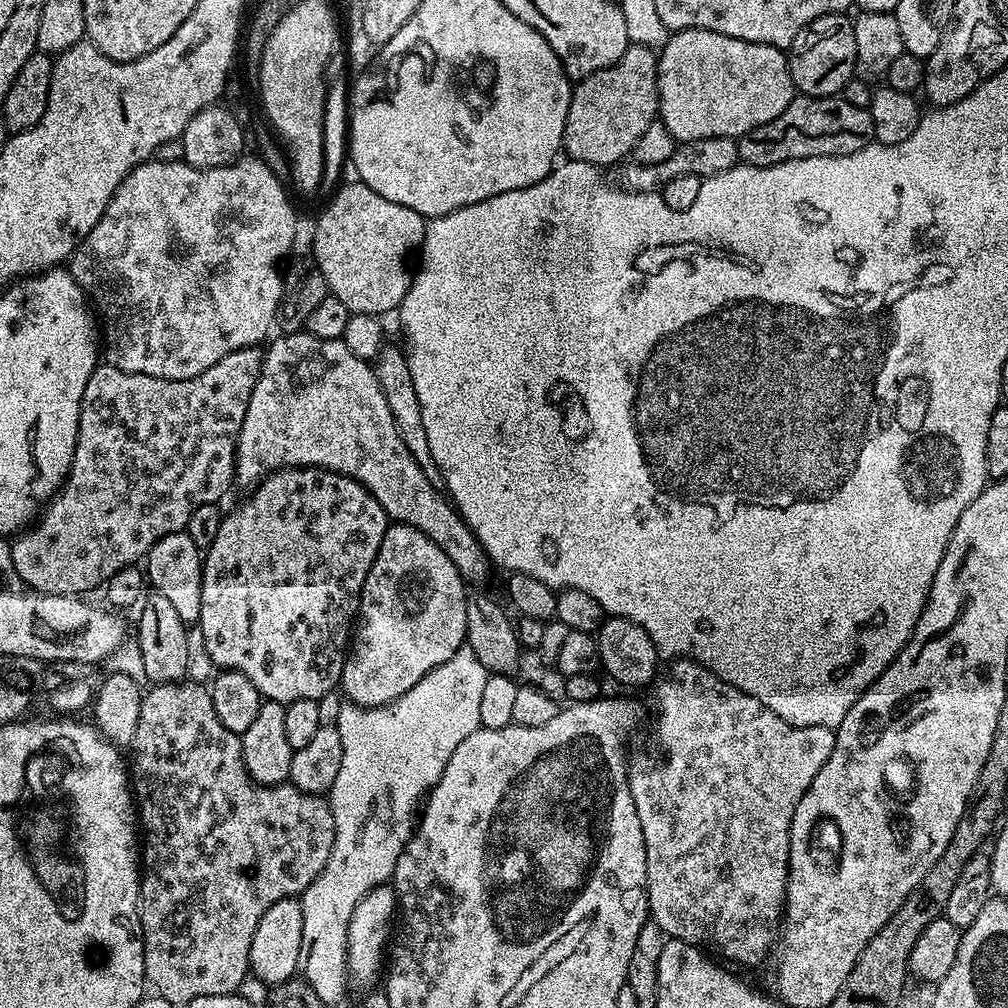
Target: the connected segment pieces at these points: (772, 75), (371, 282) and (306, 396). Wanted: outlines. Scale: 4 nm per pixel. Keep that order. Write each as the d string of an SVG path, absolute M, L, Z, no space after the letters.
M687 28L681 32L672 32L669 35L667 42L658 52L656 77L658 78L658 102L660 103L658 119L664 123L666 130L670 130L670 134L674 134L674 138L678 142L697 140L698 138L718 138L719 136L733 138L744 136L750 130L778 118L778 114L782 114L782 110L786 110L786 106L790 106L794 95L790 70L788 69L788 58L781 49L769 44L755 44L738 38L730 38L726 34L714 34L714 30L702 30L701 28Z
M348 182L341 183L340 187L336 189L336 193L327 201L328 205L321 210L320 217L316 220L316 229L312 232L312 253L310 253L310 256L318 266L318 270L322 270L322 278L326 278L329 293L336 296L338 302L343 302L348 308L349 313L357 316L375 316L380 318L383 317L383 312L395 313L410 290L412 277L414 275L414 257L419 253L420 244L424 241L426 217L418 214L414 210L410 210L410 206L402 206L398 202L390 202L390 198L382 198L382 194L370 190L370 186L366 186L363 182L355 183L356 184L348 184Z
M307 330L289 332L279 337L264 352L264 365L254 394L246 406L246 418L236 447L236 479L245 490L266 476L284 468L325 468L349 476L362 485L382 506L389 521L405 524L430 538L454 562L458 574L469 585L480 584L488 576L490 561L478 538L468 529L455 507L427 481L418 462L410 456L405 443L398 438L393 415L386 404L376 377L375 367L358 358L345 346L343 339L314 338Z

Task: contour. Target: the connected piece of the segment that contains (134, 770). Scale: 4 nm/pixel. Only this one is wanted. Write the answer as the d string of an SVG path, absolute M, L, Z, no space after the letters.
M181 682L179 684L157 684L149 687L149 692L147 689L147 691L143 693L144 701L142 702L142 710L138 716L138 734L134 734L134 738L130 745L130 753L132 752L132 760L130 756L130 787L134 793L134 803L138 813L138 824L139 827L143 829L142 871L140 873L140 929L144 932L144 978L155 995L160 996L163 1000L168 1000L173 1006L187 1006L190 1002L194 1002L194 998L206 998L207 996L217 996L218 994L236 994L241 991L240 983L246 978L249 979L250 976L250 969L248 967L250 946L254 942L254 930L258 926L258 922L262 922L262 914L266 914L266 910L270 910L270 906L274 906L274 902L282 902L289 898L299 897L300 893L307 890L310 886L310 882L314 882L314 878L318 878L318 874L322 874L322 870L326 866L326 862L332 853L334 838L336 837L334 834L334 814L330 810L330 806L324 796L306 794L302 790L298 790L294 787L291 782L271 785L254 783L250 778L250 774L246 770L246 762L242 762L240 736L235 732L226 730L226 726L222 726L222 718L218 718L218 714L214 710L211 691L209 691L205 685L203 688L200 684L188 683L189 682Z

